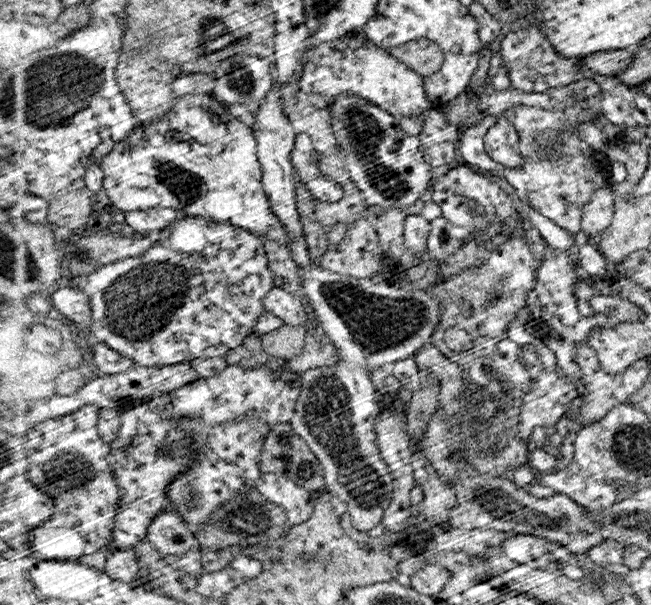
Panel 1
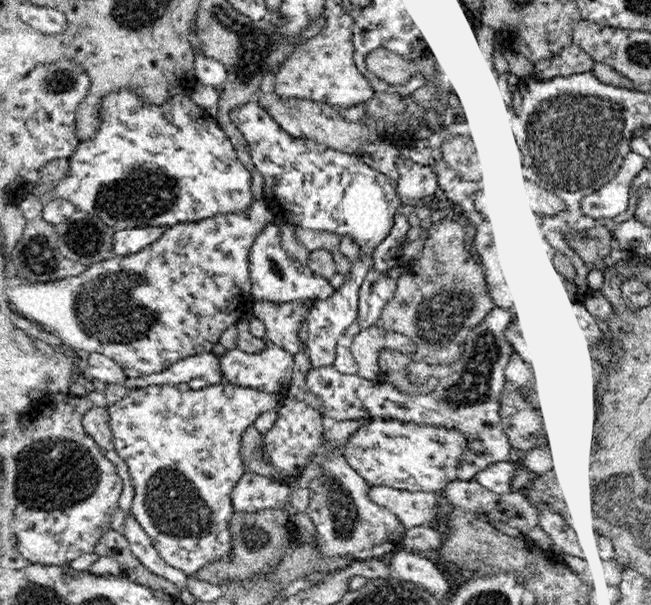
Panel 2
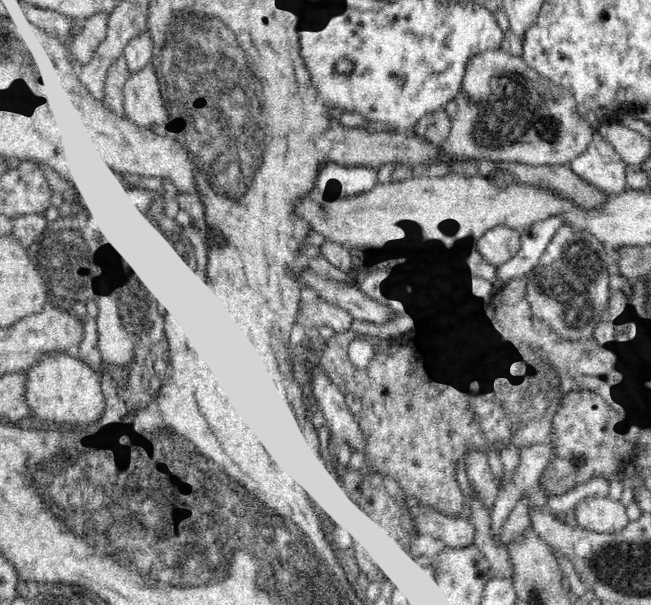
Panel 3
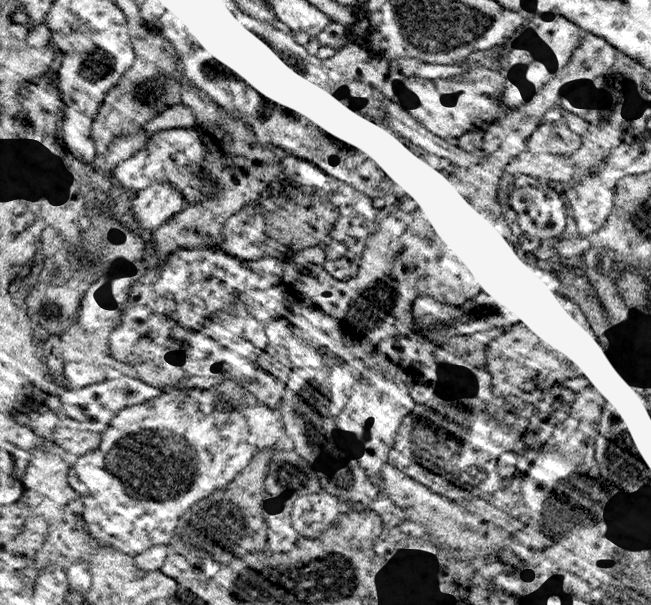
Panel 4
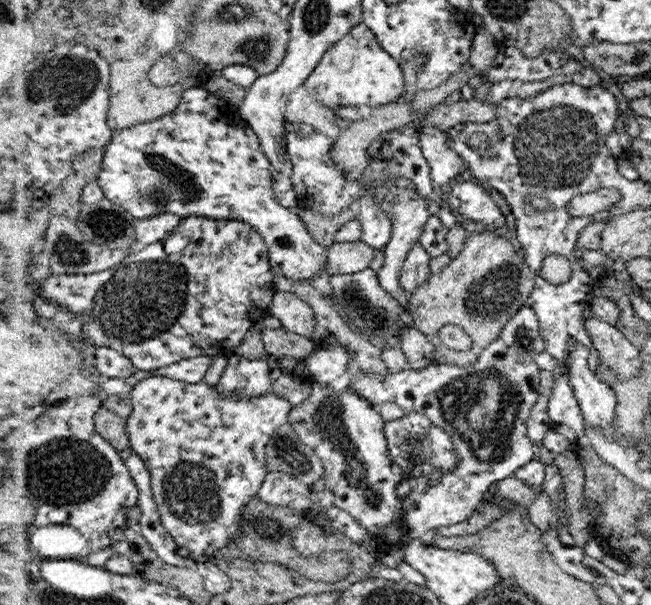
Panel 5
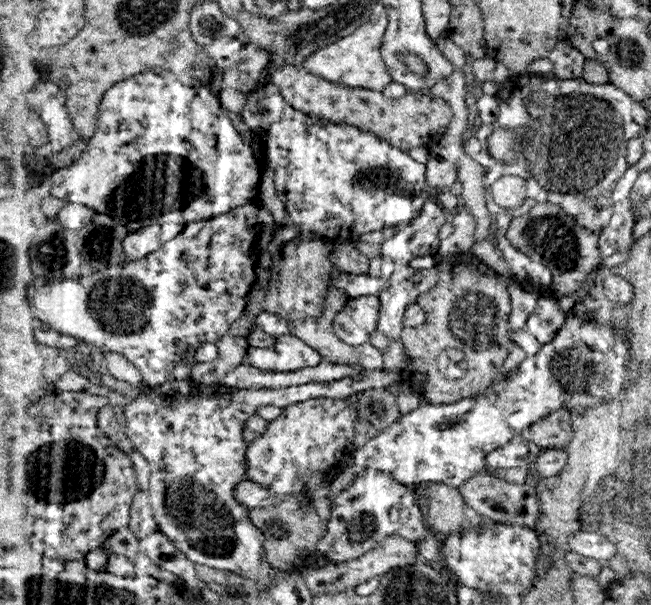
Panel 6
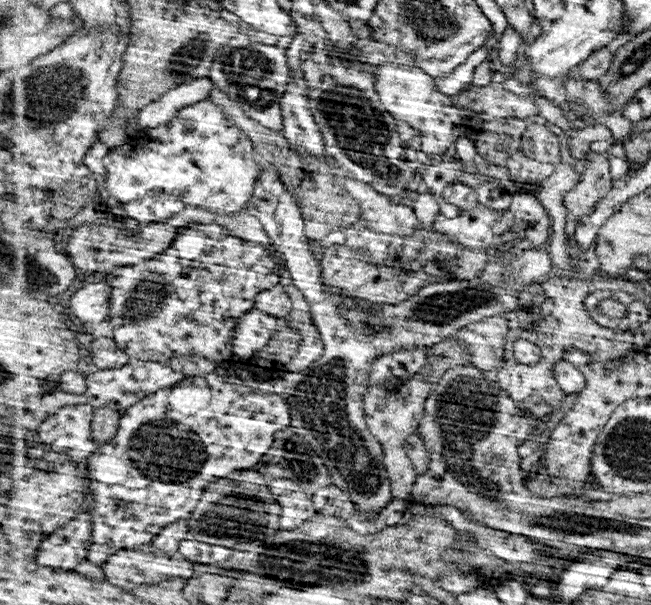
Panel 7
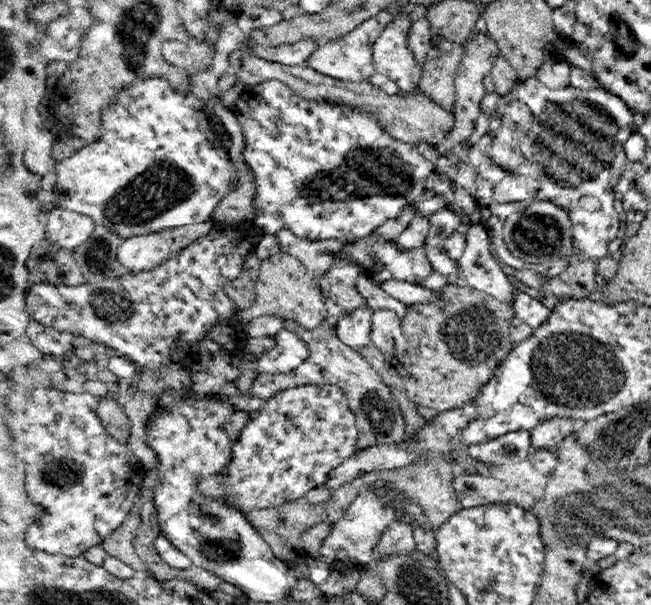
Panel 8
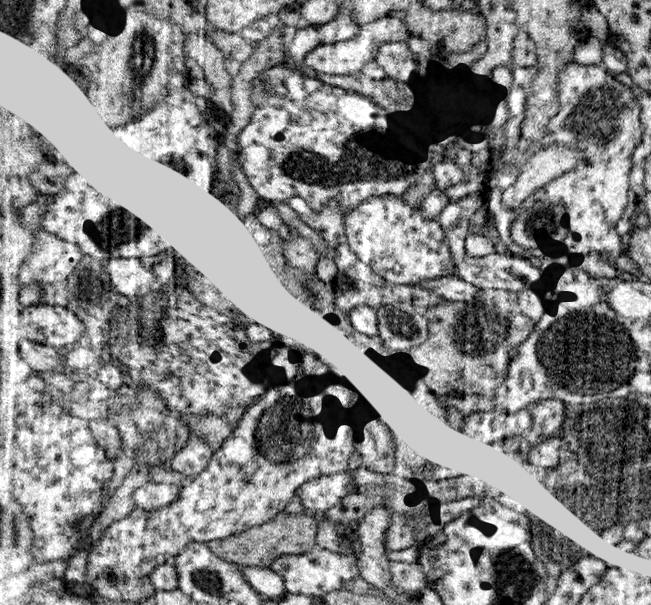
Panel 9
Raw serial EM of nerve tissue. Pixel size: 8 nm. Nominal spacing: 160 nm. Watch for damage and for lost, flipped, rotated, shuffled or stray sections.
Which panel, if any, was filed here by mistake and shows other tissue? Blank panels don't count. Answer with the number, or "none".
3

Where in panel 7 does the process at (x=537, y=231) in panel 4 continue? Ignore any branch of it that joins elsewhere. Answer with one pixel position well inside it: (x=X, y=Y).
(x=478, y=228)

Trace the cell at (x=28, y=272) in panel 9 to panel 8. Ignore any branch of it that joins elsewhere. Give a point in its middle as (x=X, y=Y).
(x=71, y=231)

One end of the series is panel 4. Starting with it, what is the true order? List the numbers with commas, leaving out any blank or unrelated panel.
4, 7, 1, 5, 2, 6, 8, 9

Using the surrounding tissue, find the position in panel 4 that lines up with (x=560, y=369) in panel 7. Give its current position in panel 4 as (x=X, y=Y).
(x=550, y=379)

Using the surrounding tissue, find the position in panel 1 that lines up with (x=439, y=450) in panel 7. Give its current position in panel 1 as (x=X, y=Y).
(x=439, y=450)

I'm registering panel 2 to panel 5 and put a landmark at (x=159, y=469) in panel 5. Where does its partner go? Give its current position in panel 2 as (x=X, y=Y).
(x=145, y=473)

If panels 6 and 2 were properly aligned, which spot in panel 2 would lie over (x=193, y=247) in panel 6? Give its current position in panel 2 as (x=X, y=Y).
(x=177, y=251)

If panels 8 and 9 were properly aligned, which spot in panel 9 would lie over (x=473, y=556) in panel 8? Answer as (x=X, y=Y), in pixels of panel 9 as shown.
(x=464, y=568)

